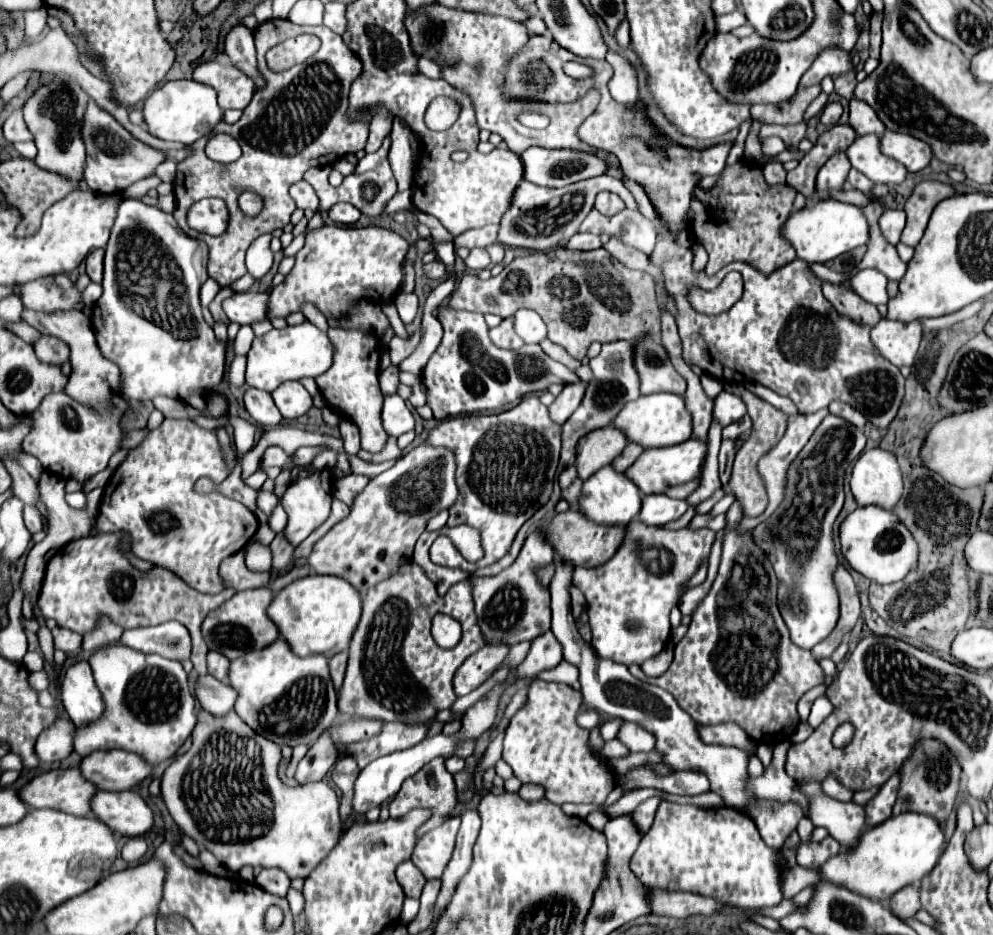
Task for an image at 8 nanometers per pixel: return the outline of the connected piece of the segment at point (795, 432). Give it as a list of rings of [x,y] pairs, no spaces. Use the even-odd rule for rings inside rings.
[[[819,410],[819,412],[815,412],[815,414],[795,414],[795,416],[789,416],[787,432],[785,432],[785,436],[781,438],[781,442],[777,442],[777,445],[765,454],[765,456],[761,456],[761,460],[757,462],[757,472],[759,472],[761,480],[765,482],[765,490],[769,492],[769,504],[760,517],[757,517],[757,519],[751,518],[751,522],[755,522],[755,526],[761,522],[765,522],[765,520],[775,512],[775,508],[781,504],[783,494],[785,494],[785,476],[787,476],[789,464],[793,462],[793,458],[797,456],[797,452],[801,452],[801,448],[805,446],[805,442],[811,438],[811,434],[815,432],[815,428],[821,424],[821,420],[823,420],[827,414],[829,414],[827,410]]]

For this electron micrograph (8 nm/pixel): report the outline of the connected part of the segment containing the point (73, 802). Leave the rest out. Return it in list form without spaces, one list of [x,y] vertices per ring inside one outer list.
[[[55,768],[29,780],[19,790],[19,796],[25,804],[29,804],[29,808],[51,808],[65,814],[91,816],[91,798],[95,792],[97,788],[79,774],[79,768]]]

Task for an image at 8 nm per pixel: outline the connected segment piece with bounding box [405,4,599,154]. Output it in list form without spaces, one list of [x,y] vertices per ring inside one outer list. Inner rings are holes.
[[[441,4],[423,6],[419,10],[413,10],[405,18],[405,26],[411,36],[411,46],[417,56],[427,56],[431,60],[445,62],[443,78],[469,94],[473,100],[477,126],[481,130],[497,132],[509,146],[511,152],[521,154],[529,146],[549,146],[549,148],[573,148],[573,150],[585,150],[595,152],[597,148],[585,144],[579,140],[577,130],[581,122],[593,112],[599,94],[591,90],[583,100],[573,104],[543,104],[543,102],[531,102],[531,110],[539,110],[541,114],[549,116],[549,126],[545,130],[529,130],[519,122],[519,106],[513,100],[507,100],[503,96],[503,82],[505,82],[505,70],[509,58],[525,46],[529,34],[527,28],[521,22],[503,18],[503,16],[489,16],[479,12],[465,12],[455,8],[445,8]]]

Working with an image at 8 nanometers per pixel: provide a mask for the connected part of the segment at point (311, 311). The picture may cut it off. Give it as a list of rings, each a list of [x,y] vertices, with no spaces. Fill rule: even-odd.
[[[307,304],[307,306],[301,308],[301,312],[305,314],[307,320],[313,320],[313,322],[317,324],[317,328],[321,328],[321,332],[327,332],[327,320],[325,320],[325,316],[323,316],[317,308],[311,308],[311,306]]]

